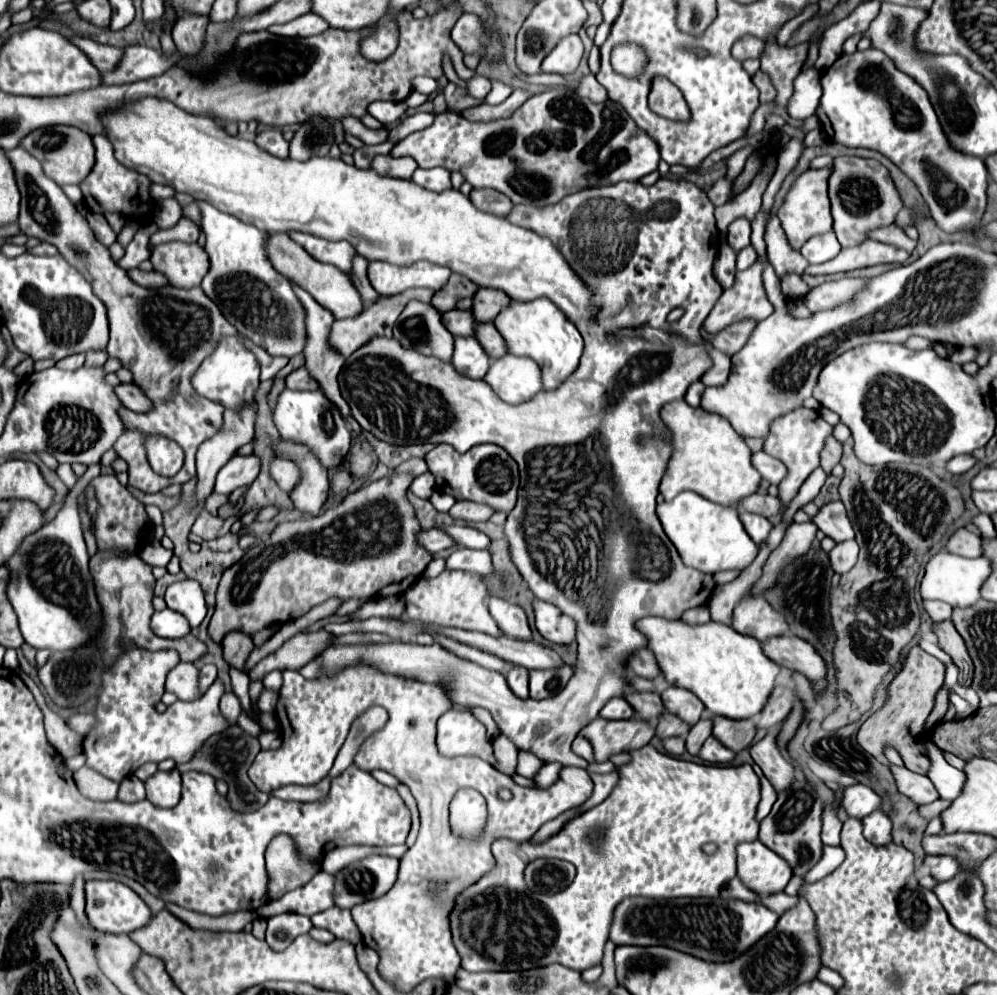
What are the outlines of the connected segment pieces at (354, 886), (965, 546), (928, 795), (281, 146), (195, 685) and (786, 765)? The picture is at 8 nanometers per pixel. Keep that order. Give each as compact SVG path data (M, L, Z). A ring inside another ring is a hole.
M367 856L351 862L335 874L333 902L339 908L353 908L365 900L383 896L395 882L399 860L389 856Z
M959 528L953 536L949 536L945 550L951 554L965 556L965 558L977 558L977 556L981 556L981 536L969 532L965 528Z
M889 764L889 770L895 776L897 790L901 794L905 794L909 800L913 800L917 806L929 804L939 798L933 782L927 776L915 774L915 772L907 770L905 766L895 766L895 764Z
M277 128L259 132L255 138L255 144L277 158L289 158L289 142L283 138L283 134Z
M189 662L177 664L167 674L165 690L173 692L179 700L185 700L185 702L201 698L203 694L199 690L199 670L193 664L189 664Z
M779 726L773 728L761 742L751 746L751 756L755 760L755 764L761 766L763 774L767 776L767 780L773 784L775 792L783 792L787 788L791 788L793 780L795 780L795 768L793 764L781 754L779 746L777 746L777 736Z

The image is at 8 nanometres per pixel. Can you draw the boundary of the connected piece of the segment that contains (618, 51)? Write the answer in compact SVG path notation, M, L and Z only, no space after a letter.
M624 43L613 49L611 62L617 72L623 72L627 76L635 76L643 68L645 53L641 47L634 43Z

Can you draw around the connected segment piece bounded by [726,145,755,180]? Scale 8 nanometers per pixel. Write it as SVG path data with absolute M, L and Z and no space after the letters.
M747 145L727 158L726 178L728 180L734 180L742 172L746 160L753 153L754 150L755 149L752 146Z

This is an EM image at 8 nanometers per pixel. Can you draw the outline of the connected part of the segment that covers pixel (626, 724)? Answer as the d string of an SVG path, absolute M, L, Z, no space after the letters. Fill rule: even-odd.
M595 718L581 730L581 736L591 742L595 762L605 762L613 754L631 752L649 744L649 740L655 736L655 728L645 720Z

